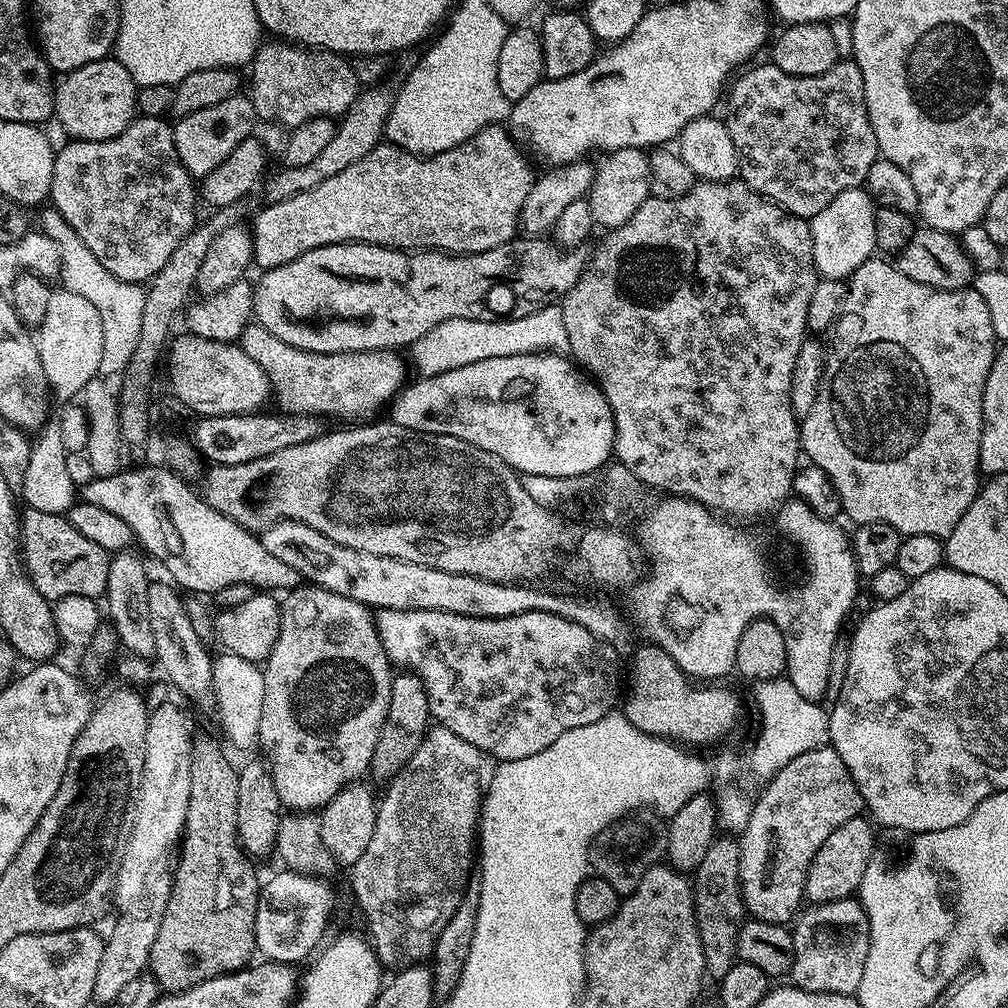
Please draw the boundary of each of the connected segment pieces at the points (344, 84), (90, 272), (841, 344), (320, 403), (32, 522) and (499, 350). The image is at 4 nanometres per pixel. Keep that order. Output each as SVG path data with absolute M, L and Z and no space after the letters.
M291 42L272 43L276 44L261 43L250 65L250 71L252 71L250 95L256 115L261 121L275 122L291 130L302 122L310 122L310 118L319 116L340 118L362 91L362 85L355 76L352 64L341 53L313 50Z
M44 206L39 209L39 212L39 231L43 232L45 236L54 238L54 242L58 242L59 283L65 289L76 291L82 295L101 314L103 349L99 375L115 377L117 374L123 373L138 343L142 327L145 289L139 284L131 284L125 280L114 278L114 274L110 274L110 270L106 270L106 266L102 266L102 262L98 262L98 258L94 258L94 254L90 254L90 250L82 242L82 238L78 238L74 226L70 226L70 222L66 222L66 218L62 218L62 214L57 208Z
M873 258L862 262L862 266L858 266L858 270L853 272L847 281L848 293L844 299L842 310L838 314L835 324L830 329L830 337L832 336L832 345L829 343L826 348L826 359L824 361L824 377L820 383L818 390L818 402L814 402L814 410L810 410L808 416L803 417L800 424L800 442L802 452L811 463L817 464L826 475L829 476L829 482L834 486L834 490L840 495L840 506L843 515L852 519L853 525L869 524L870 522L882 522L886 526L894 526L894 530L900 532L901 537L913 536L914 534L930 534L931 536L939 536L946 538L954 530L954 526L958 526L958 522L962 518L962 514L966 514L966 510L970 506L970 502L974 502L977 492L982 487L982 473L980 470L980 431L982 430L982 394L986 386L986 378L992 369L992 363L998 351L998 341L994 334L994 328L990 326L990 312L986 310L986 302L982 302L982 294L978 294L975 287L955 288L954 290L938 290L930 286L922 286L922 282L914 282L914 278L906 278L906 274L902 274L896 269L895 263L879 258Z
M255 322L249 323L248 327L244 329L244 333L241 334L238 341L240 348L250 358L254 358L254 362L258 362L258 366L262 366L262 370L267 374L268 380L272 383L271 395L274 397L275 407L279 409L281 413L291 414L297 416L298 414L306 414L307 416L319 416L321 418L327 418L327 416L360 416L356 418L364 418L367 412L376 412L380 407L387 405L391 401L392 397L400 391L401 388L405 387L406 379L404 375L407 374L408 368L404 365L404 360L399 351L389 350L386 352L307 352L301 348L295 348L290 346L286 342L282 342L282 338L274 338L274 334L270 334L270 330L266 330L260 324Z
M28 508L22 516L22 563L31 578L32 584L49 602L66 598L70 594L82 594L100 598L104 596L106 582L110 574L108 565L110 554L98 542L90 542L83 534L78 534L74 526L70 526L67 515L58 513L43 513L42 510Z
M551 304L534 314L526 314L526 318L513 320L447 320L422 334L422 338L410 346L421 377L458 370L458 366L470 366L470 362L482 362L482 358L502 358L531 352L564 354L568 351L566 318L562 318L560 304Z

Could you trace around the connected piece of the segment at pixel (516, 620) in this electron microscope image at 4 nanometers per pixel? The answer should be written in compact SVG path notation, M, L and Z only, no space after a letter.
M385 608L379 609L374 616L376 622L376 629L378 630L378 636L382 642L382 646L386 650L389 661L393 665L396 665L399 669L415 672L415 675L419 677L423 683L424 689L427 692L428 713L431 719L443 728L450 730L452 734L457 734L460 738L470 742L472 746L480 750L483 755L488 754L494 756L495 761L516 761L518 758L528 758L533 754L538 754L538 750L544 750L550 746L555 739L560 738L562 734L566 734L566 731L577 729L578 726L589 725L591 722L596 722L598 718L602 718L606 713L610 712L615 707L615 700L620 696L620 684L618 688L618 656L616 654L616 648L613 645L608 645L602 640L594 638L592 634L585 627L578 626L577 623L570 622L568 619L558 618L557 615L546 614L545 611L528 611L526 614L511 615L510 618L500 619L480 619L470 618L468 615L455 615L452 612L436 611L436 610L386 610Z

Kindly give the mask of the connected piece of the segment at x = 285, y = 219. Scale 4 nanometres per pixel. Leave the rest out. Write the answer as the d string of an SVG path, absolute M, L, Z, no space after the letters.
M500 124L486 126L466 142L433 156L413 156L397 144L381 142L340 174L285 201L268 204L260 213L257 211L256 221L250 224L255 267L277 268L327 244L377 244L383 248L449 254L494 250L494 246L517 239L522 202L526 202L534 179L531 167L529 157L513 140L511 131Z

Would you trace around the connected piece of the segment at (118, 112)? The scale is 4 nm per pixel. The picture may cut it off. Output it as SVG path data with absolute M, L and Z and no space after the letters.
M105 58L90 62L86 66L78 66L78 70L67 73L61 80L64 81L61 84L59 81L54 88L54 120L69 132L69 137L78 140L109 140L122 134L122 130L126 130L126 126L132 123L137 115L138 86L130 78L126 66L122 66L115 58Z

